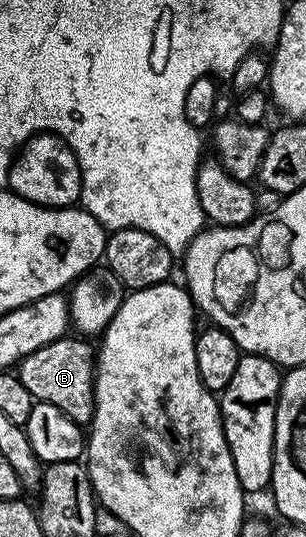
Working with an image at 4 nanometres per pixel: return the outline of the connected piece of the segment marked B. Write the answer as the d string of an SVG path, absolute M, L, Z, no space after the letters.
M65 335L54 343L26 355L20 360L18 375L26 386L26 391L36 401L54 403L54 407L66 411L74 423L81 427L91 426L92 416L96 410L96 358L97 350L87 345L80 335Z

